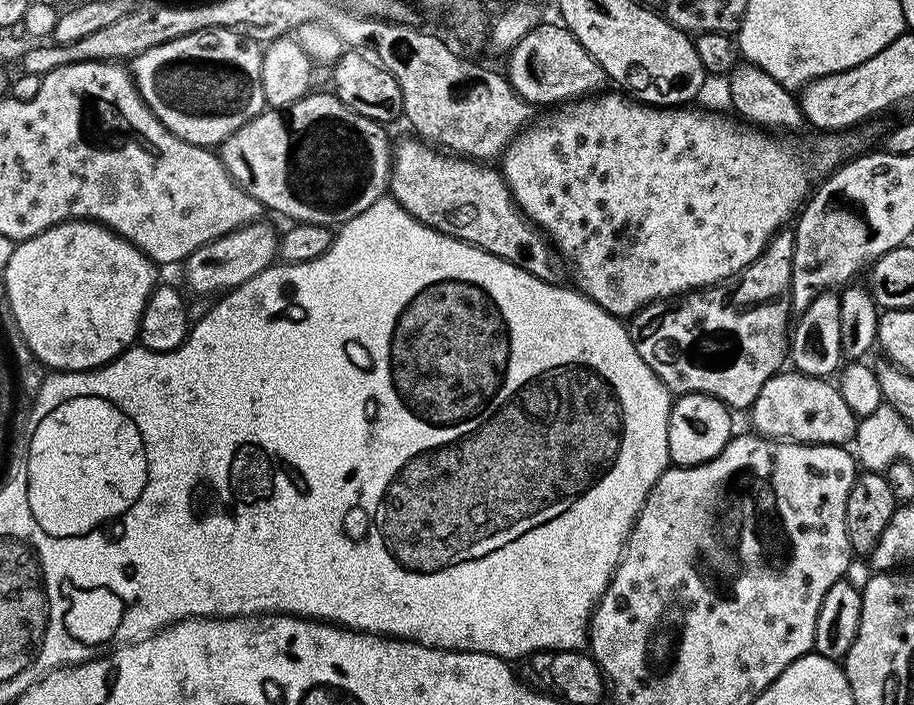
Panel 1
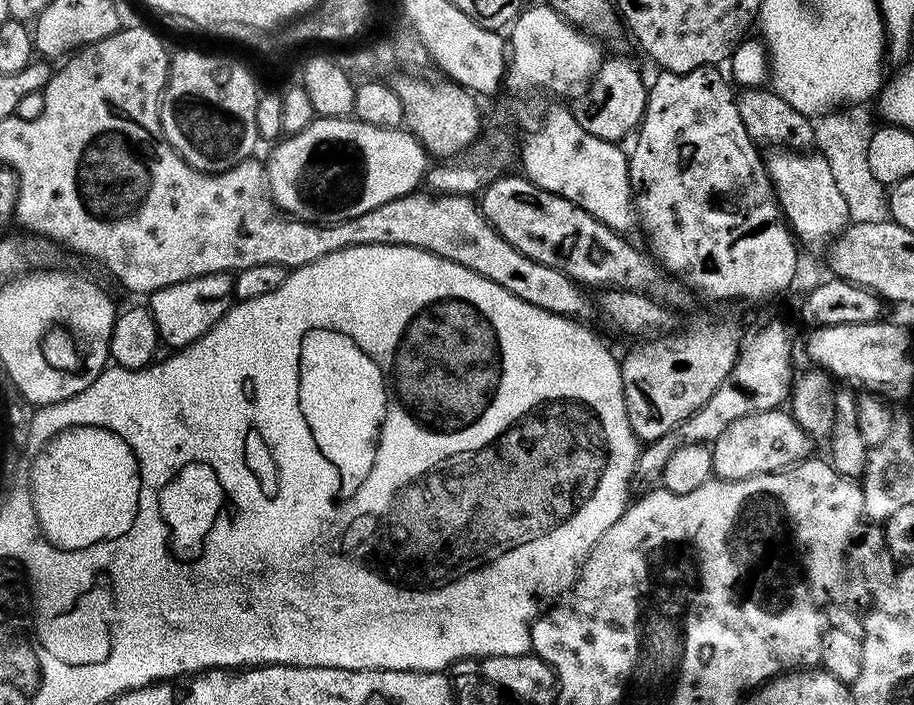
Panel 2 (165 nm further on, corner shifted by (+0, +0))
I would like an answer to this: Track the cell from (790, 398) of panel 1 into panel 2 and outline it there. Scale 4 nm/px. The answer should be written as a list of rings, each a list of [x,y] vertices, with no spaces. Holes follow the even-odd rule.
[[[775,408],[758,414],[746,414],[738,418],[738,422],[730,422],[730,426],[722,430],[720,437],[711,441],[712,470],[721,480],[741,480],[747,476],[760,476],[764,472],[779,472],[781,468],[809,459],[813,455],[812,444],[813,437],[802,430],[791,411]]]

